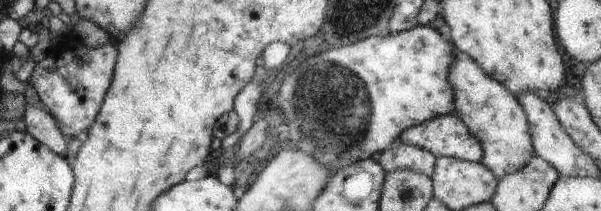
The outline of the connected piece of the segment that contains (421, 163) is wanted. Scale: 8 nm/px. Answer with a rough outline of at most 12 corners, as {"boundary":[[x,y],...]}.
{"boundary":[[400,143],[381,152],[386,173],[419,172],[432,178],[435,156]]}

